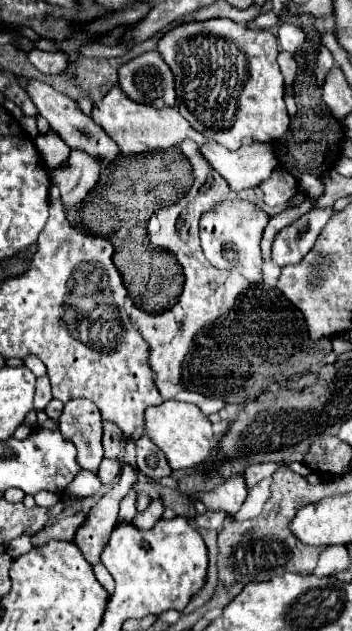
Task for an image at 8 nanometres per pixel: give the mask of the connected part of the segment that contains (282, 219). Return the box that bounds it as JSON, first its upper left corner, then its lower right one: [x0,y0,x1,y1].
[261,197,312,259]

